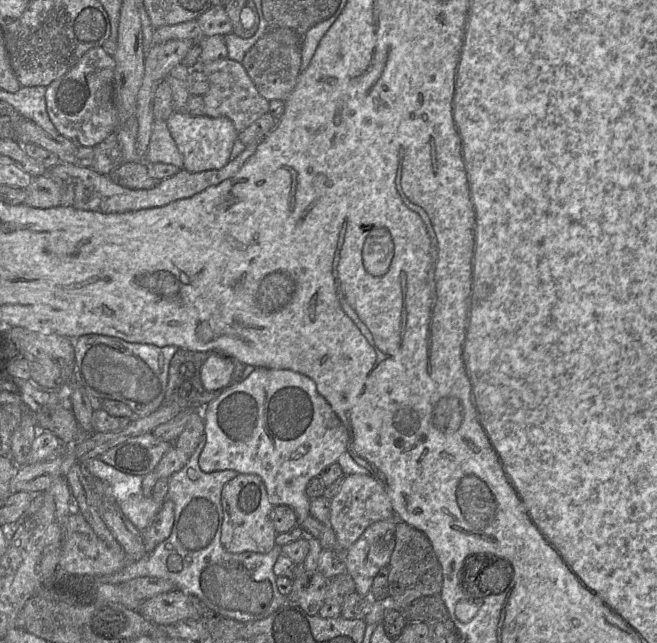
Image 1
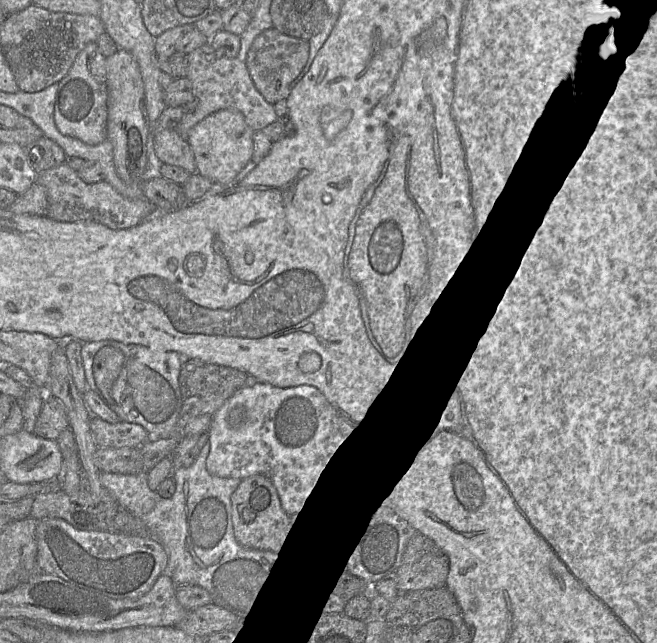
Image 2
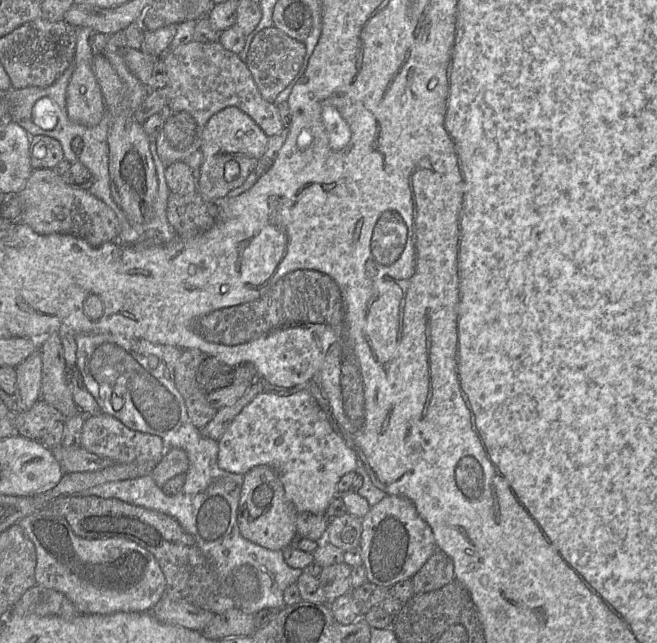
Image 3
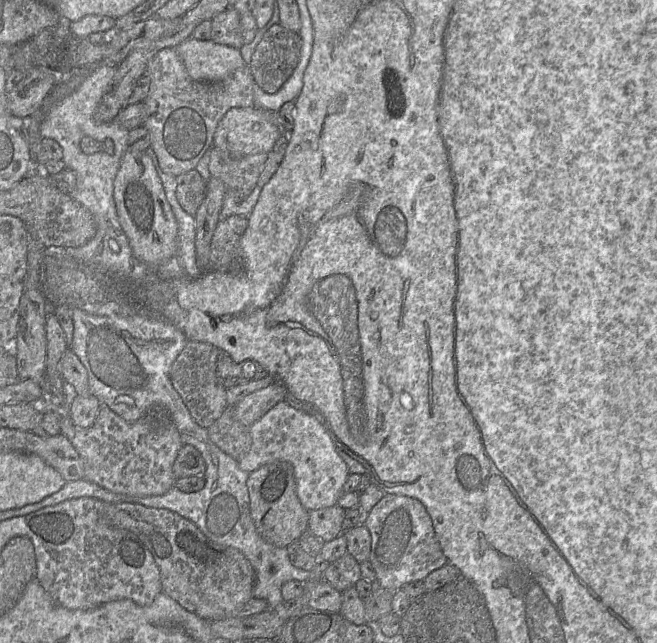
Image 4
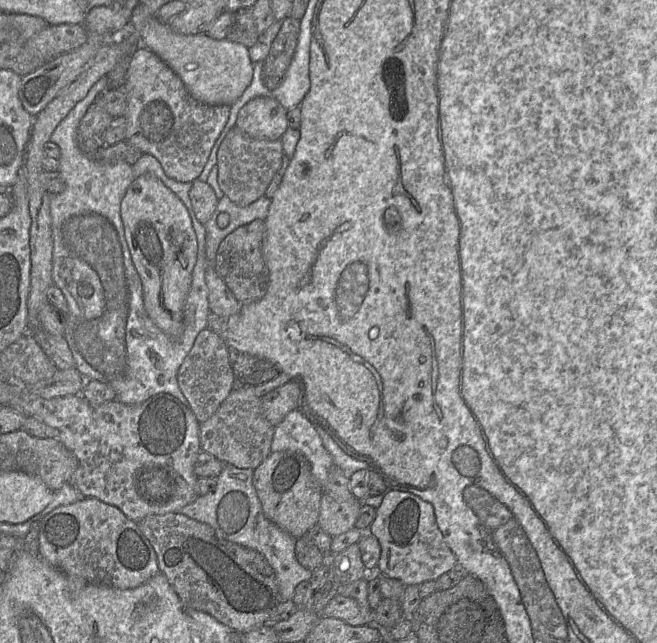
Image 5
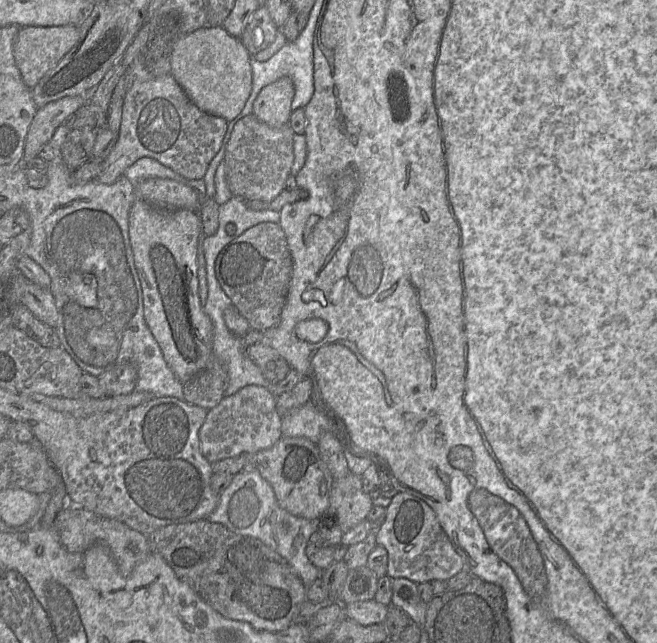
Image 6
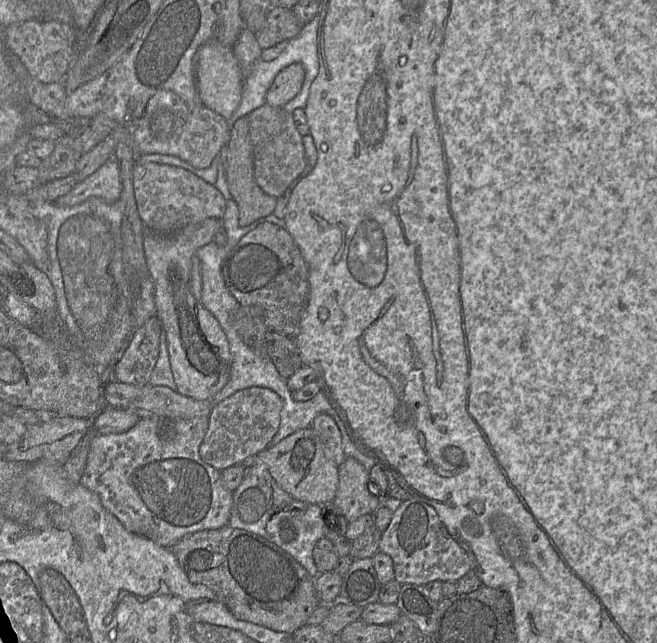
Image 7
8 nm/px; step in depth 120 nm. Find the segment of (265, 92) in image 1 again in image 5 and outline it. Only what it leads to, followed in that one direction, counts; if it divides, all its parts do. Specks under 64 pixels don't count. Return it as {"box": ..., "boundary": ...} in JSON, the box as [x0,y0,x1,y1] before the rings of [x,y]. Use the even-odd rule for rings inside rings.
{"box":[262,17,301,89],"boundary":[[[287,17],[263,61],[262,80],[269,89],[277,88],[292,61],[300,34],[301,20]]]}

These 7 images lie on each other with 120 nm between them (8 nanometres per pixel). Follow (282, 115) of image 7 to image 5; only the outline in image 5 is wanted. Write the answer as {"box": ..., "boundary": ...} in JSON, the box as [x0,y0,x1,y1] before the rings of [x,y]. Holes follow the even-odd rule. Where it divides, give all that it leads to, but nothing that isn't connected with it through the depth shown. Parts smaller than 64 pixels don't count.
{"box":[217,126,283,207],"boundary":[[[234,126],[221,143],[217,154],[218,183],[221,190],[237,206],[246,207],[262,197],[280,169],[283,159],[280,140],[257,140]]]}

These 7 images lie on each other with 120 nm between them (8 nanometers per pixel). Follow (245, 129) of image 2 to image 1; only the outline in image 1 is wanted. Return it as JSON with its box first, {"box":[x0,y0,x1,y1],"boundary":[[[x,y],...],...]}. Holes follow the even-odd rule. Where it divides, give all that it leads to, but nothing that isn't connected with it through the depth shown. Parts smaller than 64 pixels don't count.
{"box":[166,112,239,172],"boundary":[[[175,112],[166,123],[183,157],[183,168],[187,171],[202,172],[220,169],[230,161],[231,151],[239,132],[229,118],[225,116],[192,116],[185,112]]]}

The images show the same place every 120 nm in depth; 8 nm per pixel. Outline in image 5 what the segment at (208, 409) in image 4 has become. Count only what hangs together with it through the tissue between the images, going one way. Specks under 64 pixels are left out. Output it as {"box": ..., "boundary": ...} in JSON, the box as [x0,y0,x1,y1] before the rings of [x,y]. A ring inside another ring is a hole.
{"box":[177,327,234,423],"boundary":[[[206,327],[197,335],[177,374],[179,387],[200,423],[207,421],[229,396],[233,390],[234,378],[226,343]]]}

